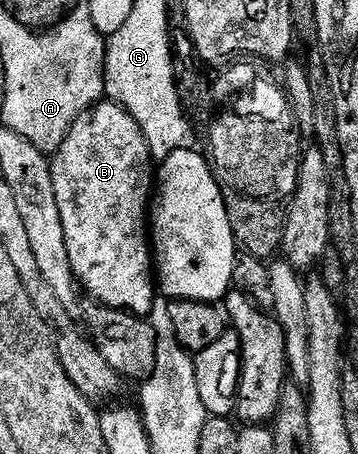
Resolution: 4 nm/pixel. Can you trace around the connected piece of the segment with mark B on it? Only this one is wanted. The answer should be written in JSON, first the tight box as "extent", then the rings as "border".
{"extent":[50,101,156,315],"border":[[[99,101],[72,123],[59,149],[52,154],[50,170],[52,187],[56,187],[56,203],[60,207],[60,223],[64,223],[64,243],[68,243],[68,259],[72,259],[78,285],[85,292],[87,289],[99,305],[124,309],[135,315],[149,314],[156,300],[152,241],[148,236],[148,206],[156,185],[156,165],[136,119],[114,101]]]}

